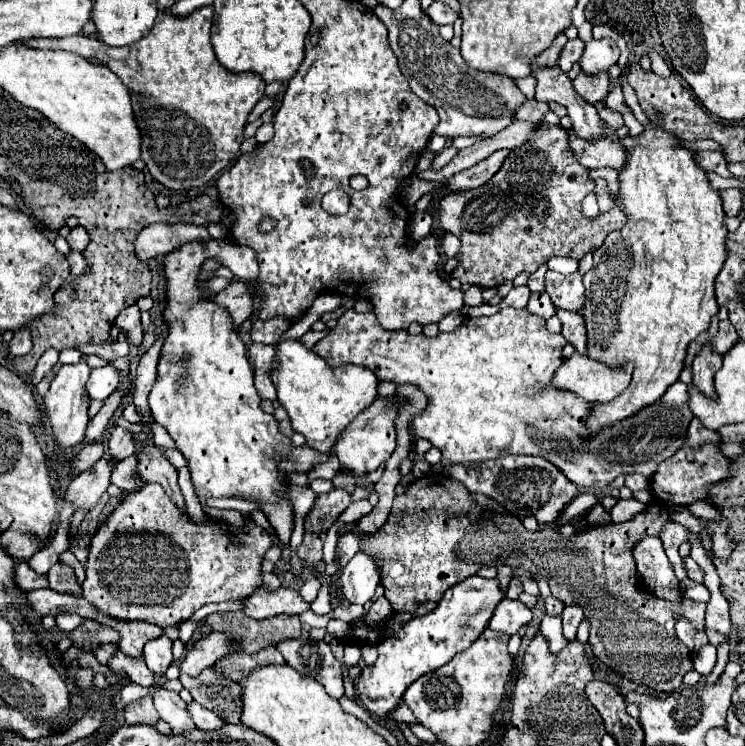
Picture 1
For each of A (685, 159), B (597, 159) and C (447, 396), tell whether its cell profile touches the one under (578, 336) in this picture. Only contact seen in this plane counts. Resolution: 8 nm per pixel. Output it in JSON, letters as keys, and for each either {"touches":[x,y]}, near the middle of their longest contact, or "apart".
{"A":{"touches":[586,333]},"B":"apart","C":{"touches":[563,337]}}

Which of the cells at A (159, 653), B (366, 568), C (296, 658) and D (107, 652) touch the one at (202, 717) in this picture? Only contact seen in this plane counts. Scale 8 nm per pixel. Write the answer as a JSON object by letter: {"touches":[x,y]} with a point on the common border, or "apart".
{"A":"apart","B":"apart","C":"apart","D":"apart"}

